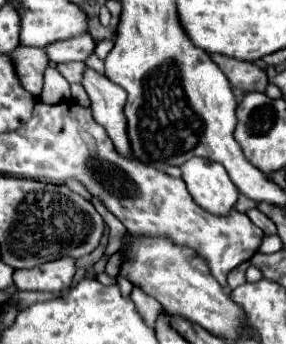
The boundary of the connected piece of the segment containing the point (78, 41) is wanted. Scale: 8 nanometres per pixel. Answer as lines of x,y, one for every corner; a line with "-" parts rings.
82,33
78,37
70,37
64,41
54,41
46,45
46,55
54,63
64,61
86,61
88,55
94,51
96,43
88,33

